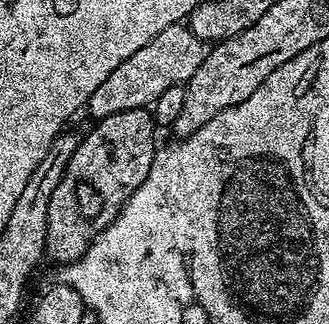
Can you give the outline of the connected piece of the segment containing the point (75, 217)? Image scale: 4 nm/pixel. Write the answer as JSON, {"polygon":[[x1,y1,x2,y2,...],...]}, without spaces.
{"polygon":[[134,108,130,112,114,112,114,116,99,119,95,125,88,135,80,138,74,156,70,156,66,164,62,180,58,180,58,188,54,188,50,196,48,211,42,215,42,221,48,225,45,242,47,257,52,257,60,264,77,262,82,257,96,236,103,234,105,228,119,216,124,201,140,187,142,180,146,180,156,159,158,127,152,119,151,109]]}

